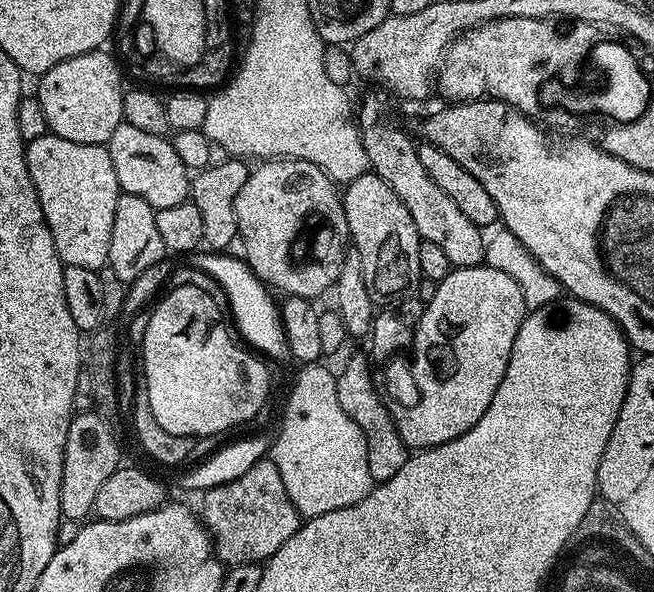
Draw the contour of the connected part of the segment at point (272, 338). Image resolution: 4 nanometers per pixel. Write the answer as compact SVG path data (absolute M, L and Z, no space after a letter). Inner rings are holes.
M202 250L193 253L190 260L194 267L210 276L221 286L241 332L239 335L261 355L287 361L290 358L289 343L286 342L279 305L277 301L274 302L273 293L267 288L267 285L257 279L252 269L241 257L234 258L228 255L232 254Z

